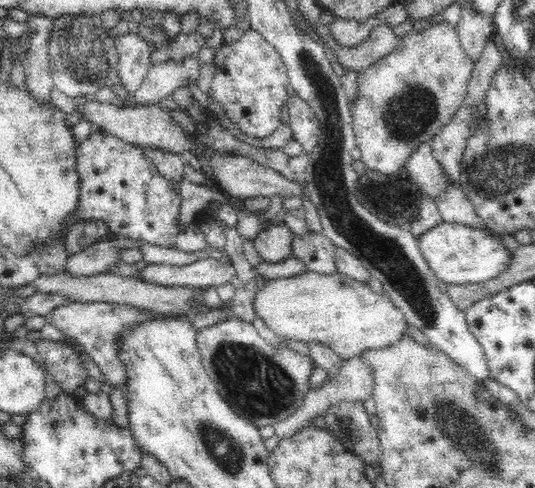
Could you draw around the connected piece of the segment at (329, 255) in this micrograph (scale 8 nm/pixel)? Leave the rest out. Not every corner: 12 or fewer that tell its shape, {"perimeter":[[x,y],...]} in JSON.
{"perimeter":[[323,232],[294,233],[292,256],[308,271],[337,271],[335,247]]}

